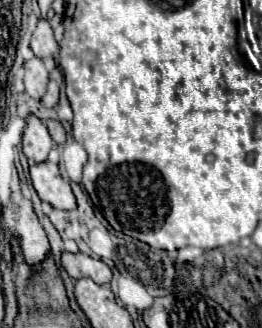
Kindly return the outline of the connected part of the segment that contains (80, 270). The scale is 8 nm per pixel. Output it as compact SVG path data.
M62 252L62 266L72 280L92 278L96 284L108 284L108 266L102 260L90 258L86 254Z

